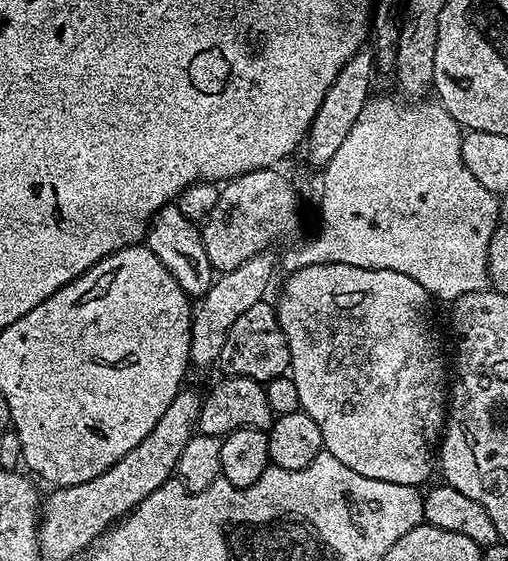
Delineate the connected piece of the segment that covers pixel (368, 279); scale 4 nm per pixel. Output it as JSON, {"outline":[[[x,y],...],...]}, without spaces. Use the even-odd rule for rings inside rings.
{"outline":[[[326,263],[311,265],[287,274],[284,286],[280,289],[280,298],[275,298],[276,318],[286,335],[290,347],[290,376],[294,387],[298,387],[300,408],[314,423],[318,423],[318,431],[322,431],[324,449],[338,463],[346,463],[350,471],[358,471],[358,475],[366,475],[366,479],[386,479],[386,483],[406,483],[417,487],[434,473],[434,449],[441,436],[446,420],[446,406],[450,400],[450,381],[444,378],[444,361],[440,358],[440,345],[432,334],[432,321],[428,318],[428,301],[430,294],[424,290],[422,283],[414,283],[410,275],[403,275],[389,269],[367,269],[366,267],[350,267],[346,263]]]}

